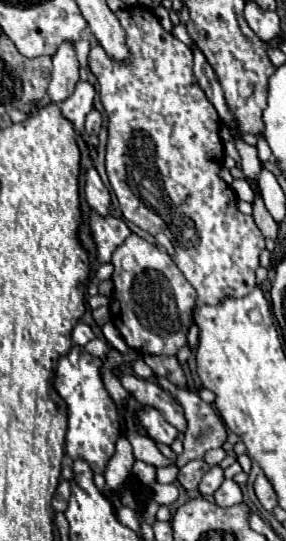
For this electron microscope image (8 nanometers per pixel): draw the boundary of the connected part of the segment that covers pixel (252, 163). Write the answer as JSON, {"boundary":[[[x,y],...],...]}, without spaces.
{"boundary":[[[235,138],[235,146],[237,146],[239,154],[241,154],[243,174],[245,174],[247,178],[257,180],[257,178],[259,178],[259,172],[261,172],[261,166],[259,166],[259,158],[257,158],[255,146],[247,146],[245,142],[241,142],[241,140],[237,140],[237,138]]]}

